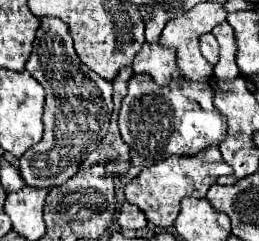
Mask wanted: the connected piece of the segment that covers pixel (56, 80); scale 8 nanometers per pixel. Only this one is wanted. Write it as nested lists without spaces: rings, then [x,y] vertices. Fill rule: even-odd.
[[[42,17],[36,33],[34,51],[26,63],[26,71],[46,89],[44,135],[20,157],[20,175],[26,185],[50,189],[68,181],[78,165],[92,153],[108,131],[112,115],[112,85],[90,71],[76,55],[68,25],[58,17]]]

